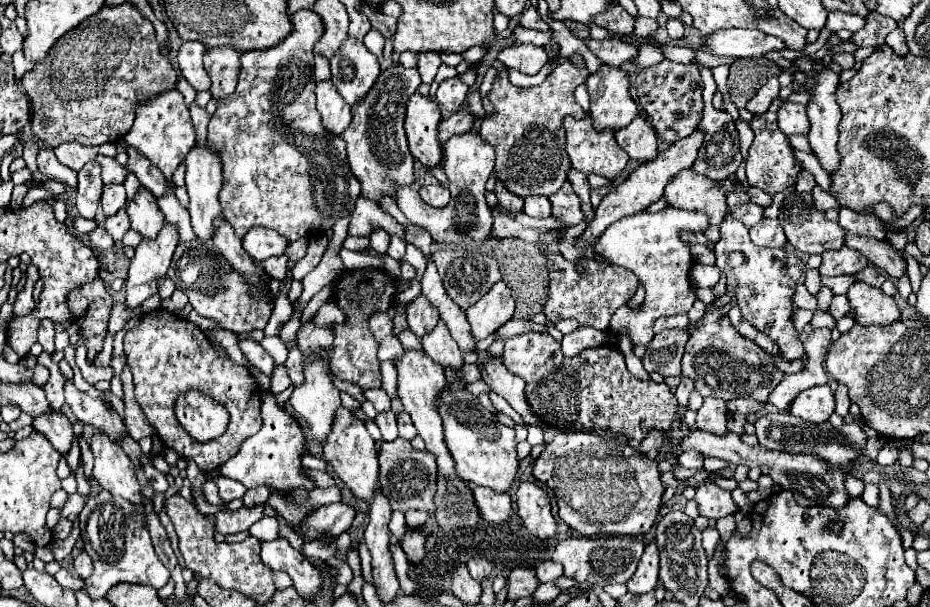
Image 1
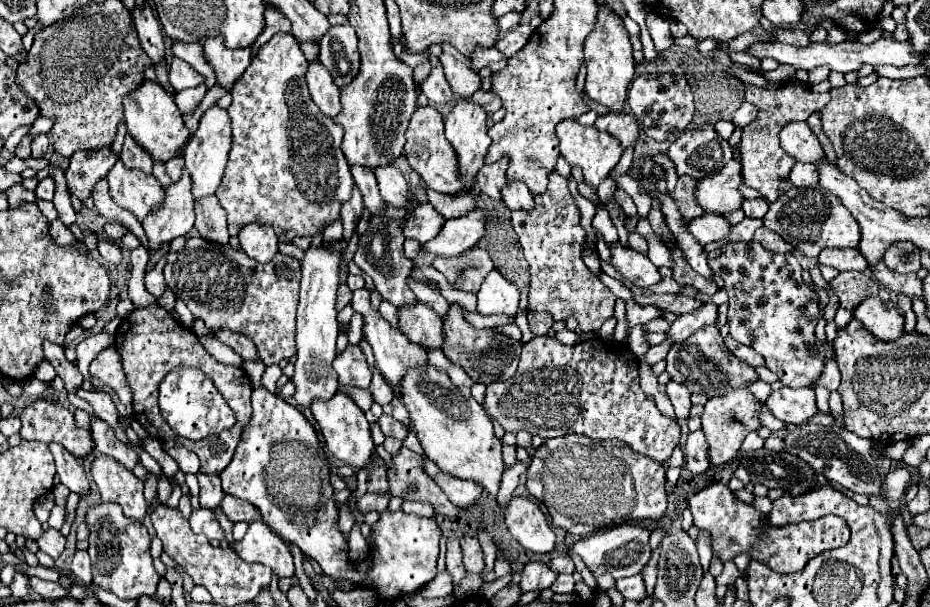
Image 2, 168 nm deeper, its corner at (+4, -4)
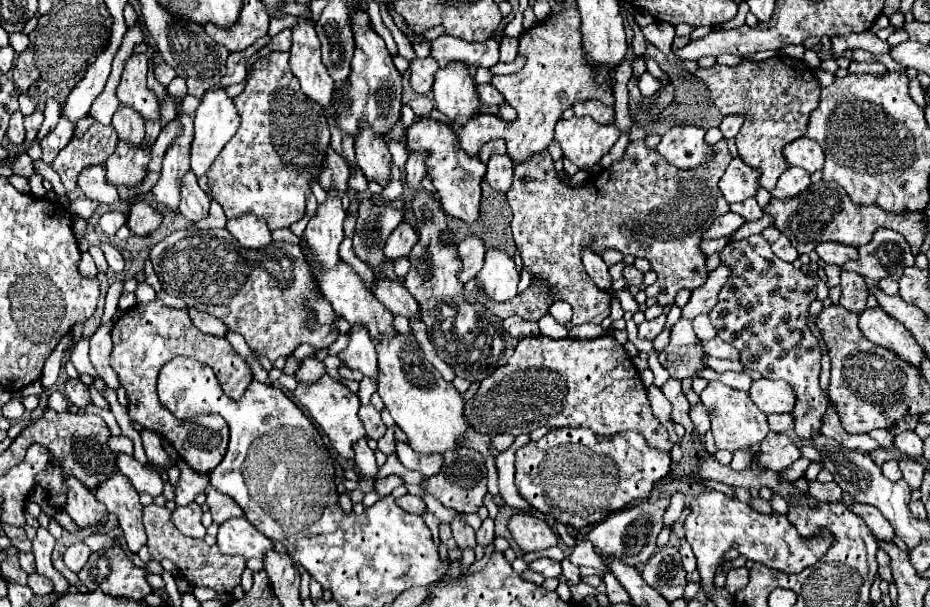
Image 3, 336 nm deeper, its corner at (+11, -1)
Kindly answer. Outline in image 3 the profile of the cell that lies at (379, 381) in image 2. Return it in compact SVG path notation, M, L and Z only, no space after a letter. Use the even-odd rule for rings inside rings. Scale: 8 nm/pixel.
M357 324L357 328L349 330L349 346L341 350L337 356L345 366L361 370L365 376L377 378L375 342L371 340L369 330L363 328L363 324Z

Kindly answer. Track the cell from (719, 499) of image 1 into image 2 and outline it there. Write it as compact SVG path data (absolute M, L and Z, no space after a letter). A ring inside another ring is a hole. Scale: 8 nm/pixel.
M714 483L714 485L698 491L696 495L692 495L688 501L688 507L694 515L694 525L698 529L706 529L712 533L712 537L714 537L712 549L722 561L732 559L736 553L748 551L752 555L752 559L766 563L770 569L774 569L778 573L800 571L808 559L820 555L822 551L842 547L850 539L848 523L844 523L844 519L836 517L836 515L826 515L816 521L804 521L798 525L770 529L766 515L756 511L752 505L738 501L732 495L732 491L722 483Z

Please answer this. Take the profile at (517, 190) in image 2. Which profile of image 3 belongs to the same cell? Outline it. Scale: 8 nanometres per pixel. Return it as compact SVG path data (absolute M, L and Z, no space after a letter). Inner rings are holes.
M491 156L487 162L485 182L499 192L507 192L511 188L511 180L513 180L513 162L509 160L509 156Z

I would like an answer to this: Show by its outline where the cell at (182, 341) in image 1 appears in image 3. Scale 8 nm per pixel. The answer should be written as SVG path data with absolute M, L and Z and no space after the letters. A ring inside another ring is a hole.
M159 298L147 304L137 304L127 310L113 326L113 352L111 368L117 372L121 386L129 398L129 416L139 422L143 428L155 430L171 442L179 458L185 460L195 472L209 474L223 460L229 442L229 427L217 414L197 415L189 420L177 420L167 408L161 406L157 398L157 374L163 364L175 356L189 356L207 366L213 366L215 376L219 378L223 392L229 398L241 398L247 390L247 384L253 380L251 368L243 356L239 356L225 338L199 332L185 310L165 306Z

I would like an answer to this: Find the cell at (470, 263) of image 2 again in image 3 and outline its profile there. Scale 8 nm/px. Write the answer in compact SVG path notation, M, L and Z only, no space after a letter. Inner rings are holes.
M465 236L459 242L459 256L463 260L463 272L459 274L459 278L461 282L469 282L483 268L483 262L477 260L485 258L485 246L477 236Z

